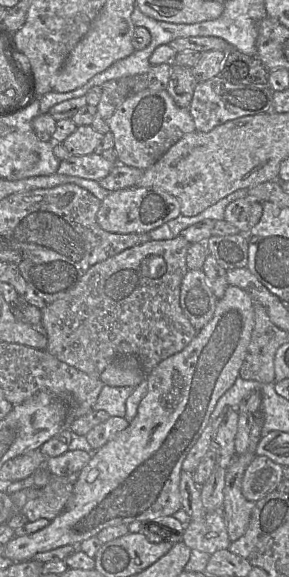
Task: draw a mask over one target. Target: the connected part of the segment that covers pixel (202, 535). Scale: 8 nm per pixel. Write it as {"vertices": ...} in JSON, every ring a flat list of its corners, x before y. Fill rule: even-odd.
{"vertices":[[223,508,205,511,200,518,191,519,185,525,182,541,191,550,206,552,209,555,217,550,228,549,229,539]]}

